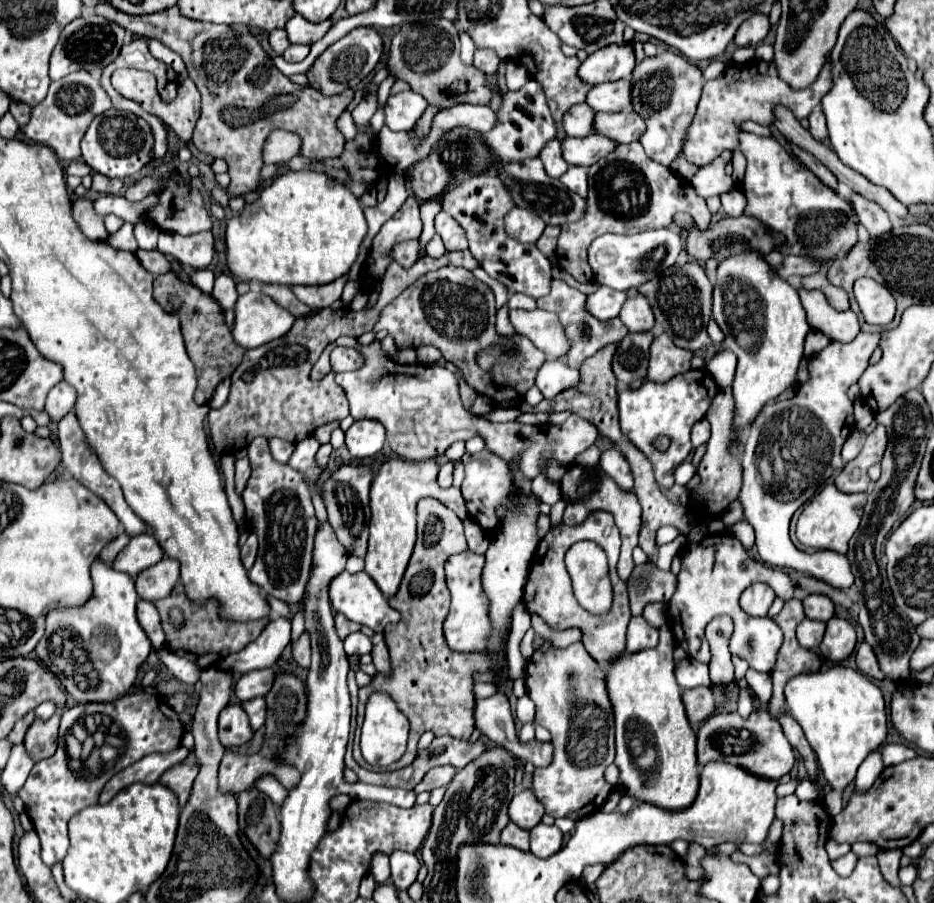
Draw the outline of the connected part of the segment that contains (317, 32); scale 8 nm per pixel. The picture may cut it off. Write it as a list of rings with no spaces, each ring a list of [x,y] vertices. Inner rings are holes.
[[[294,15],[286,23],[290,43],[304,43],[304,45],[312,45],[314,41],[322,39],[330,27],[332,27],[332,19],[326,19],[322,23],[310,23],[302,15]]]

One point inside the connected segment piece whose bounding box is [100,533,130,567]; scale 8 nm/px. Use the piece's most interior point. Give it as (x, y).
(109, 553)

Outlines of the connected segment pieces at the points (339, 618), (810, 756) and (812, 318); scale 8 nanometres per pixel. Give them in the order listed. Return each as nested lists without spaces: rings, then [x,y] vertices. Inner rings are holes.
[[[336,613],[336,615],[334,615],[334,623],[336,623],[336,633],[338,633],[340,639],[346,639],[350,633],[360,631],[360,627],[362,627],[362,625],[346,619],[342,613]]]
[[[790,715],[778,717],[778,721],[780,721],[780,725],[782,725],[782,729],[784,729],[784,735],[788,737],[790,745],[792,745],[794,749],[798,749],[798,753],[802,755],[804,765],[806,765],[808,775],[810,775],[810,781],[814,781],[814,779],[816,779],[816,773],[818,773],[818,765],[816,765],[814,751],[812,751],[812,747],[808,745],[808,741],[806,741],[806,737],[804,737],[804,733],[802,733],[802,727],[800,727]]]
[[[796,289],[800,301],[806,309],[806,319],[810,327],[830,335],[834,341],[852,341],[860,333],[860,323],[852,310],[836,311],[830,307],[826,295],[820,289]]]

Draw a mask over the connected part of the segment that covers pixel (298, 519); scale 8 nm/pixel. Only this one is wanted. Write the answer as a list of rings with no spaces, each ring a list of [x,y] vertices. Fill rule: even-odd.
[[[257,437],[250,443],[247,456],[252,465],[252,475],[246,489],[242,491],[242,499],[246,505],[250,531],[256,533],[260,541],[258,555],[264,555],[262,559],[256,559],[248,577],[264,593],[270,593],[286,603],[298,603],[308,583],[316,535],[316,517],[310,497],[310,485],[306,485],[300,471],[294,471],[288,465],[276,463],[272,459],[268,451],[268,440],[264,437]],[[268,553],[274,553],[274,563],[266,559]]]

